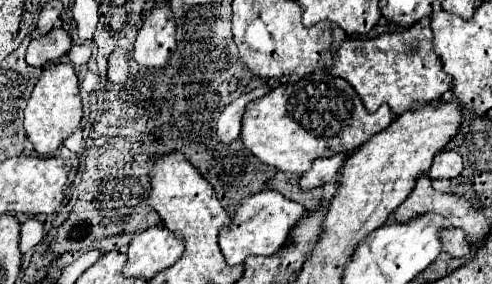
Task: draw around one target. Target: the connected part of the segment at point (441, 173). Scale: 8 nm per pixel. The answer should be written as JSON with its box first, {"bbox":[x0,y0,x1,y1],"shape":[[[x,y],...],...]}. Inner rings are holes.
{"bbox":[428,151,462,179],"shape":[[[440,151],[434,157],[434,163],[428,171],[432,179],[438,179],[438,177],[452,179],[452,177],[458,177],[460,173],[462,173],[462,157],[456,151]]]}

